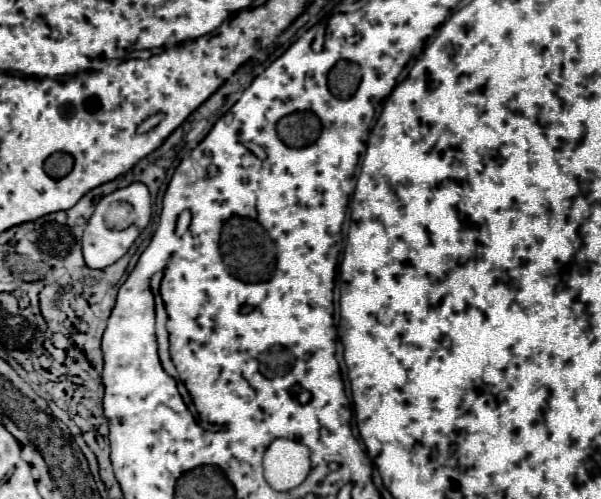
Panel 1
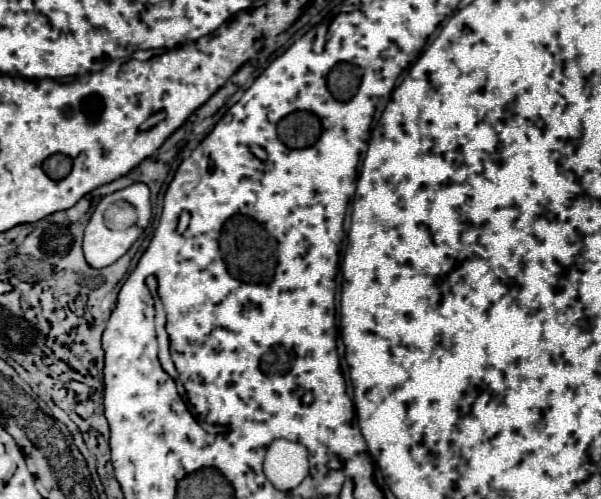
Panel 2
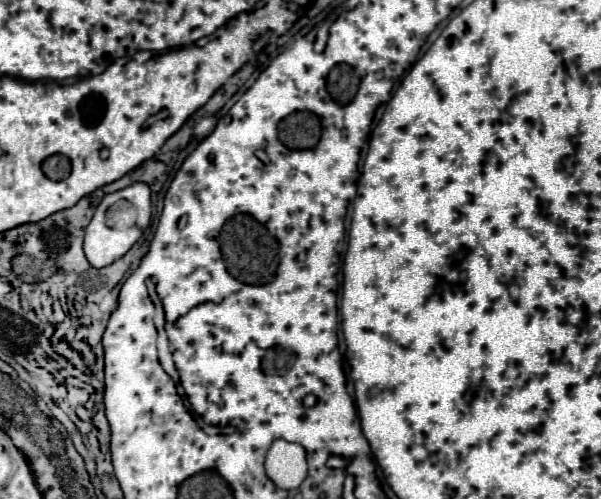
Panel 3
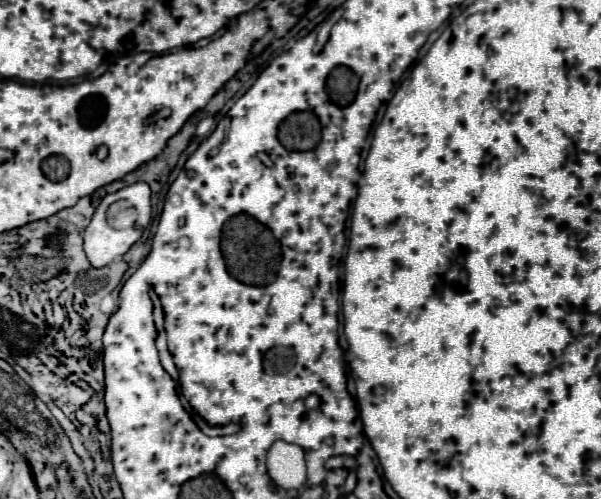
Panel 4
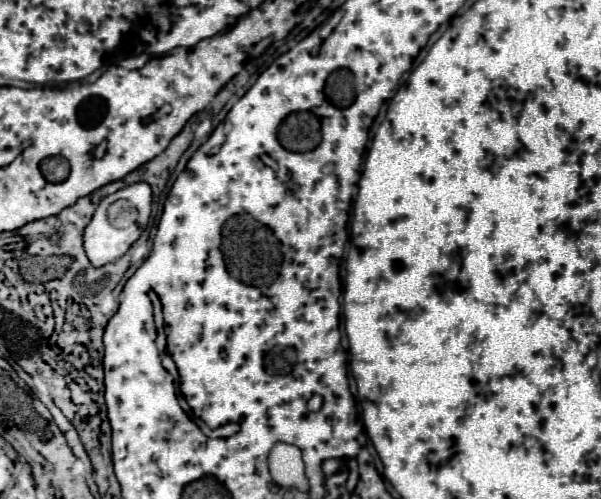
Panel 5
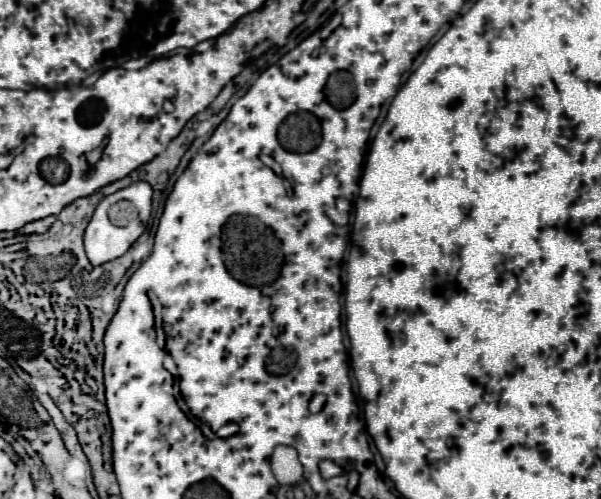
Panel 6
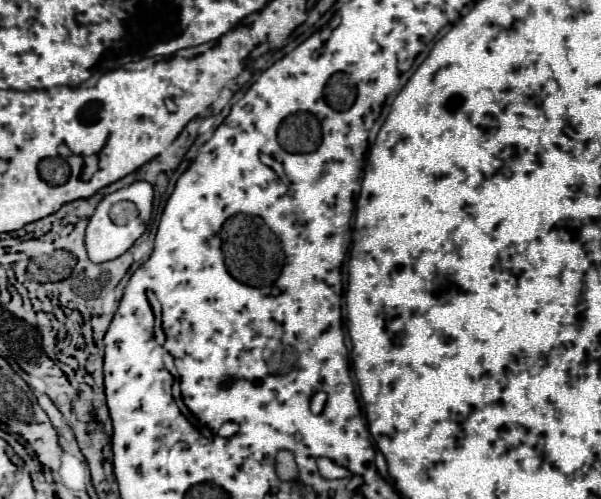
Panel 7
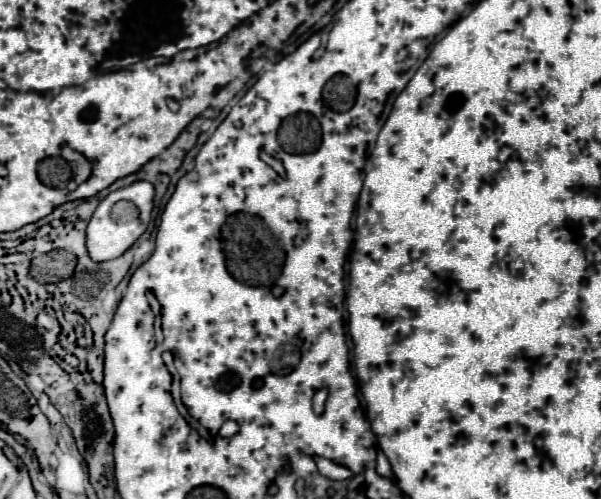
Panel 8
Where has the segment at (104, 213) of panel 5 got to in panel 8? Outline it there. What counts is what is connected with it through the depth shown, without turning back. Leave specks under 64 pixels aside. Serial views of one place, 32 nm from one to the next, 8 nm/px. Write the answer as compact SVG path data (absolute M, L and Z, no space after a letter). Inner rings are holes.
M134 182L130 186L124 186L116 192L110 192L96 212L92 214L86 230L86 246L88 254L94 262L104 262L104 260L114 260L122 256L138 238L140 234L148 228L150 216L152 216L152 206L154 206L154 186L150 182Z

